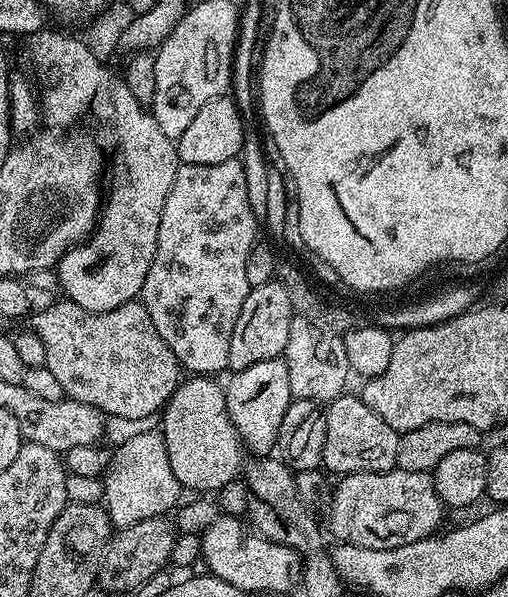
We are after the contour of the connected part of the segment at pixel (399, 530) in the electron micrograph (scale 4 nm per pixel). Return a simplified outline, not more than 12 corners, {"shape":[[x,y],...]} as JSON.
{"shape":[[432,472],[339,477],[327,531],[359,548],[425,540],[446,515]]}

